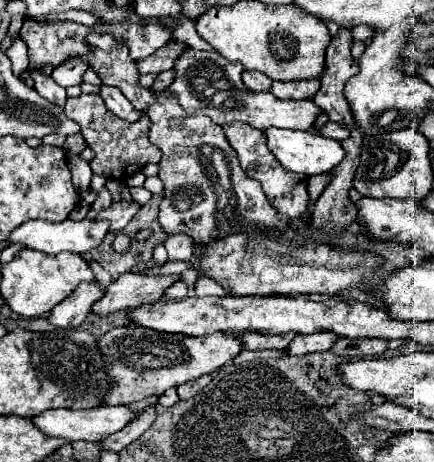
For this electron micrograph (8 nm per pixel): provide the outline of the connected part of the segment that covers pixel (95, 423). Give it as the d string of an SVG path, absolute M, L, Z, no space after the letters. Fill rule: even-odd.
M100 406L92 410L46 410L34 418L34 424L48 436L60 436L70 442L74 440L98 442L108 438L112 432L118 432L126 424L130 424L136 416L138 412L132 412L128 406Z

